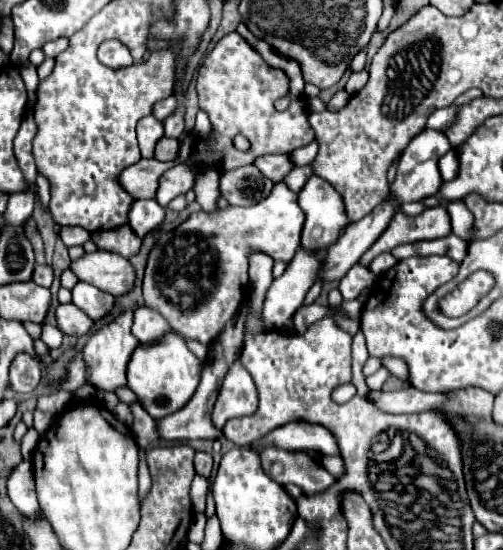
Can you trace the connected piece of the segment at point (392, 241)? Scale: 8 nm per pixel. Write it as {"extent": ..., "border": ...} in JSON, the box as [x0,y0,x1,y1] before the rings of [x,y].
{"extent":[361,206,451,264],"border":[[[443,206],[425,208],[419,216],[395,214],[389,228],[381,234],[381,238],[361,256],[361,264],[369,264],[375,256],[391,252],[399,244],[435,240],[447,236],[449,232],[451,232],[451,220]]]}

